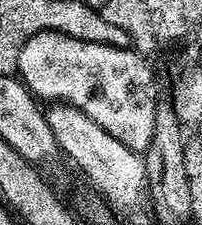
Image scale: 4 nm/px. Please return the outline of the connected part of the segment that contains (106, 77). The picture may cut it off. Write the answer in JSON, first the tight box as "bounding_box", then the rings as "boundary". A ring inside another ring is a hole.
{"bounding_box":[16,31,159,153],"boundary":[[[45,31],[35,33],[23,45],[16,74],[38,100],[68,103],[87,113],[95,125],[103,125],[127,149],[144,153],[151,143],[159,102],[153,71],[145,59],[132,46],[115,48]]]}

